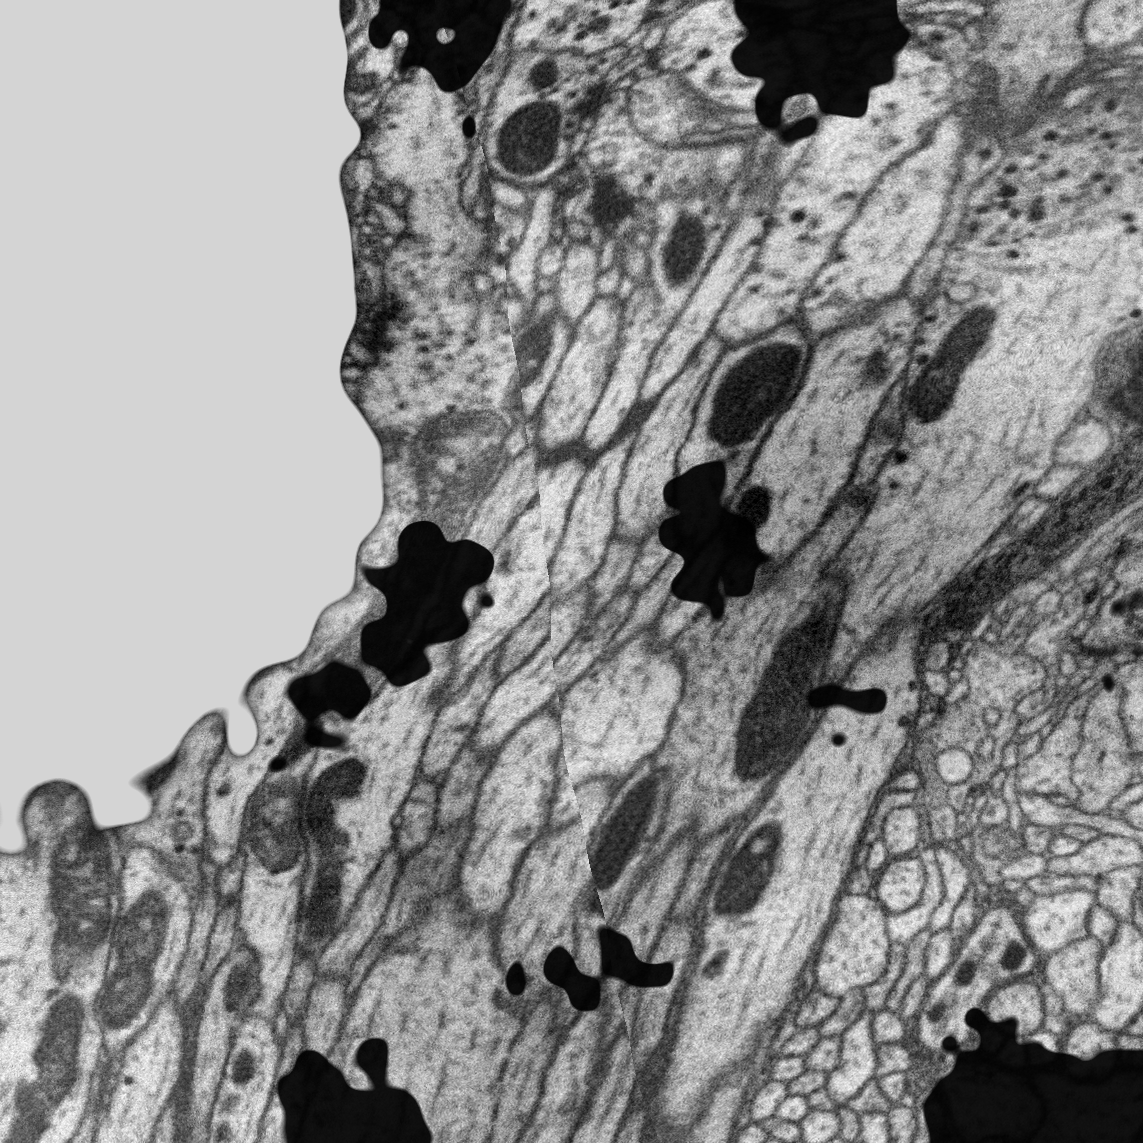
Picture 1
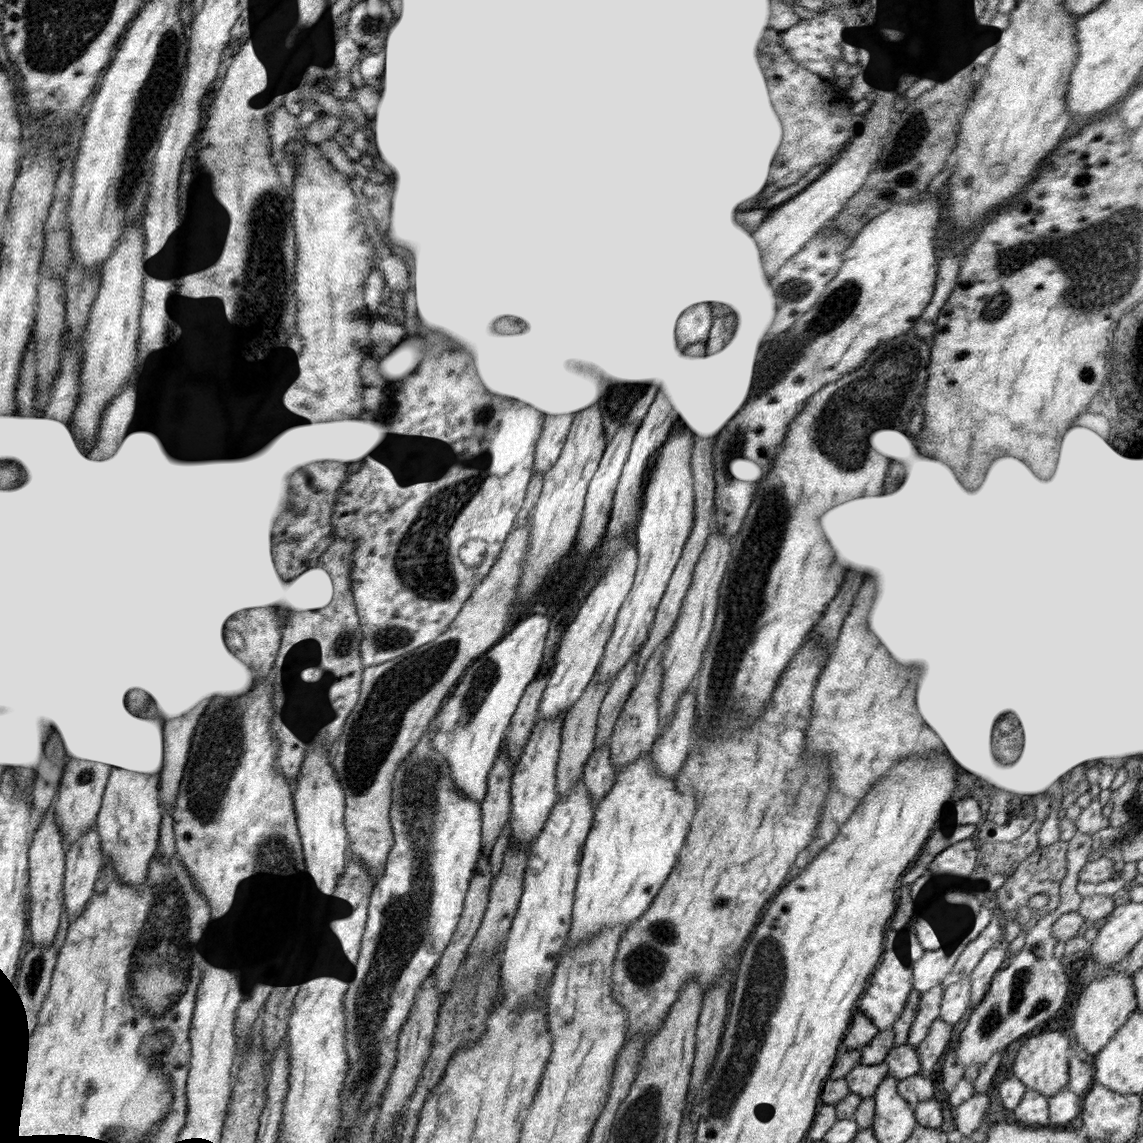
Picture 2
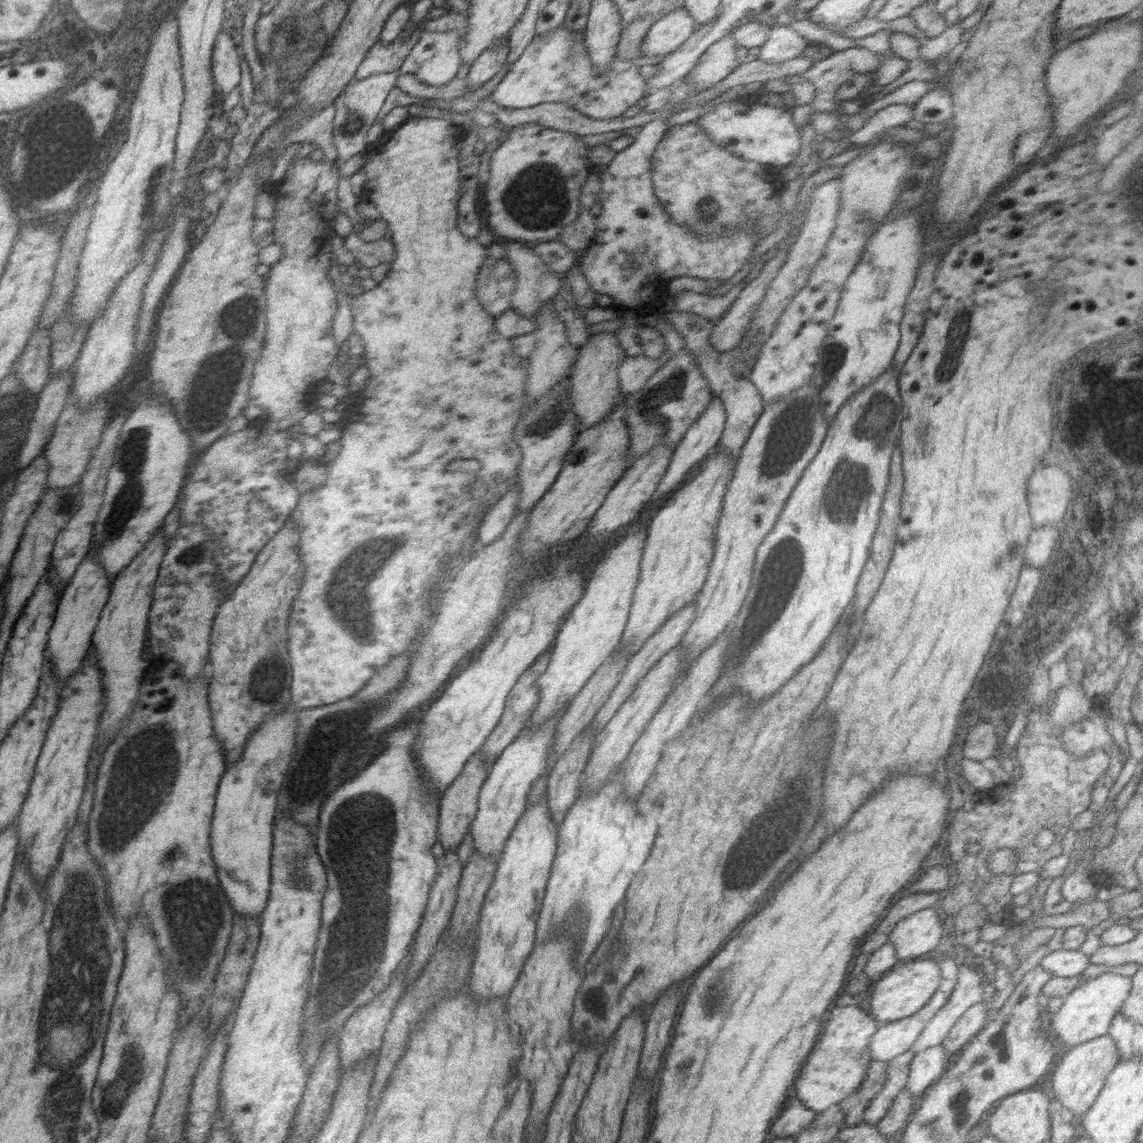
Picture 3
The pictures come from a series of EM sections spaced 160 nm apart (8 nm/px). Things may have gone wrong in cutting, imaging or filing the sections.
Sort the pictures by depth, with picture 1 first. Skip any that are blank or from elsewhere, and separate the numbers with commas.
1, 3, 2

